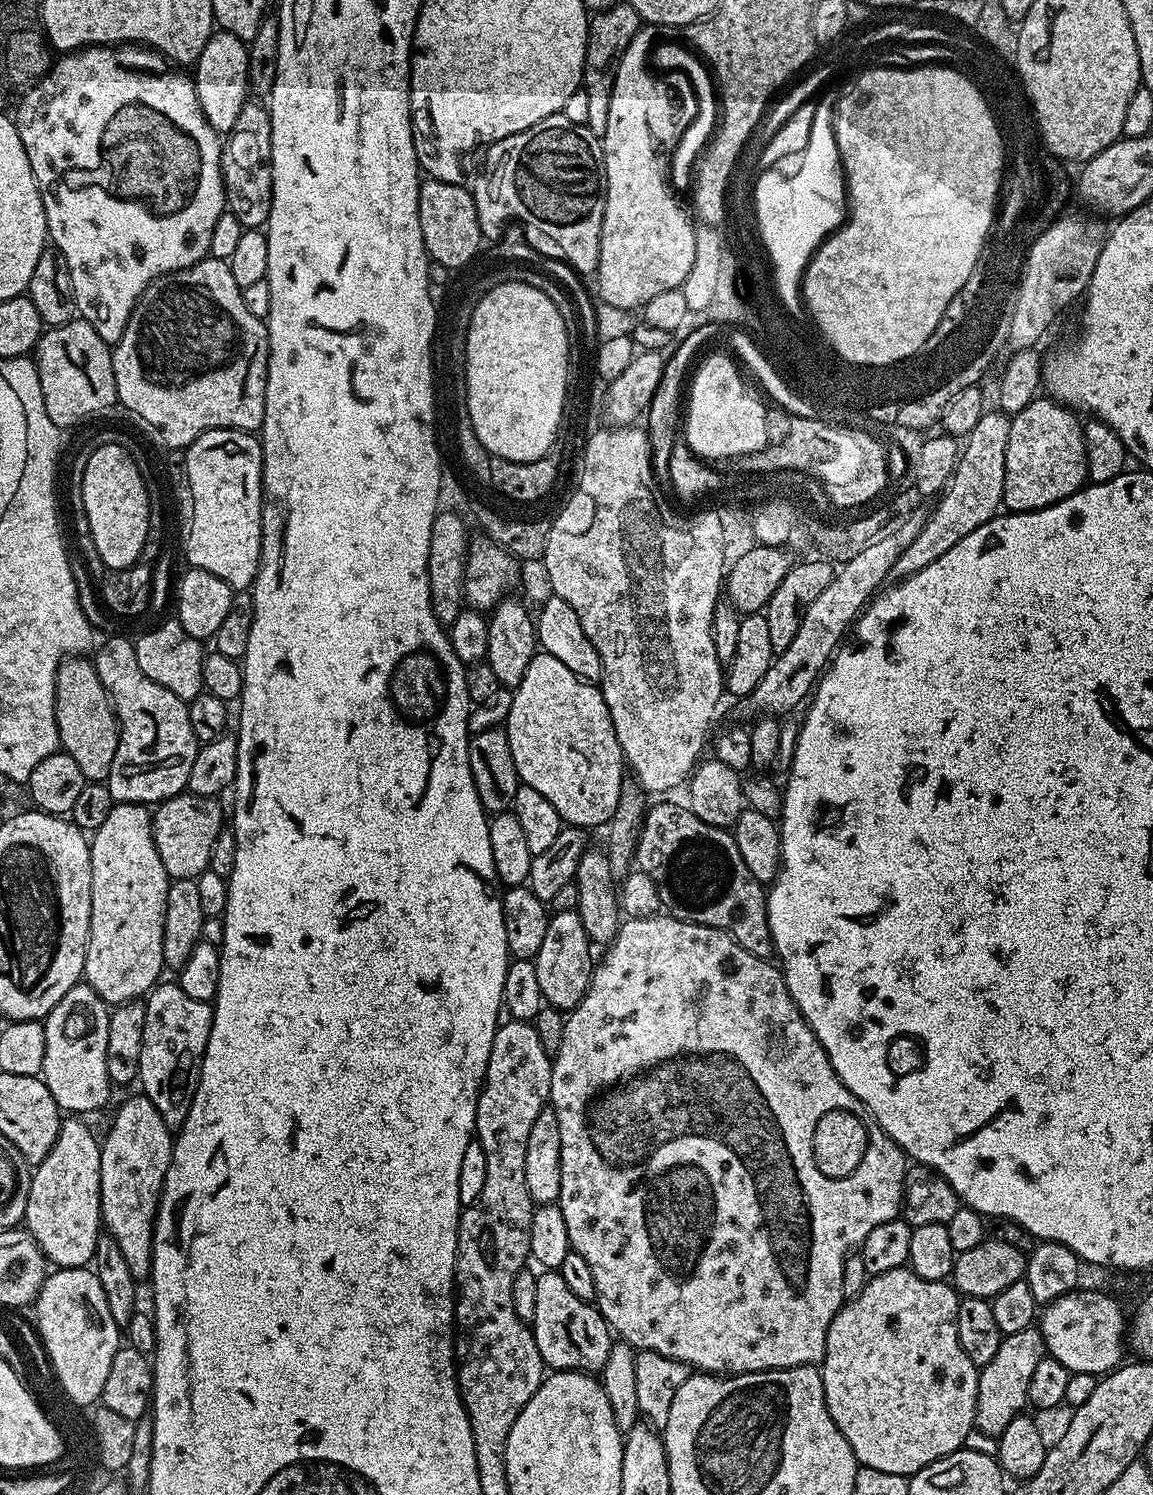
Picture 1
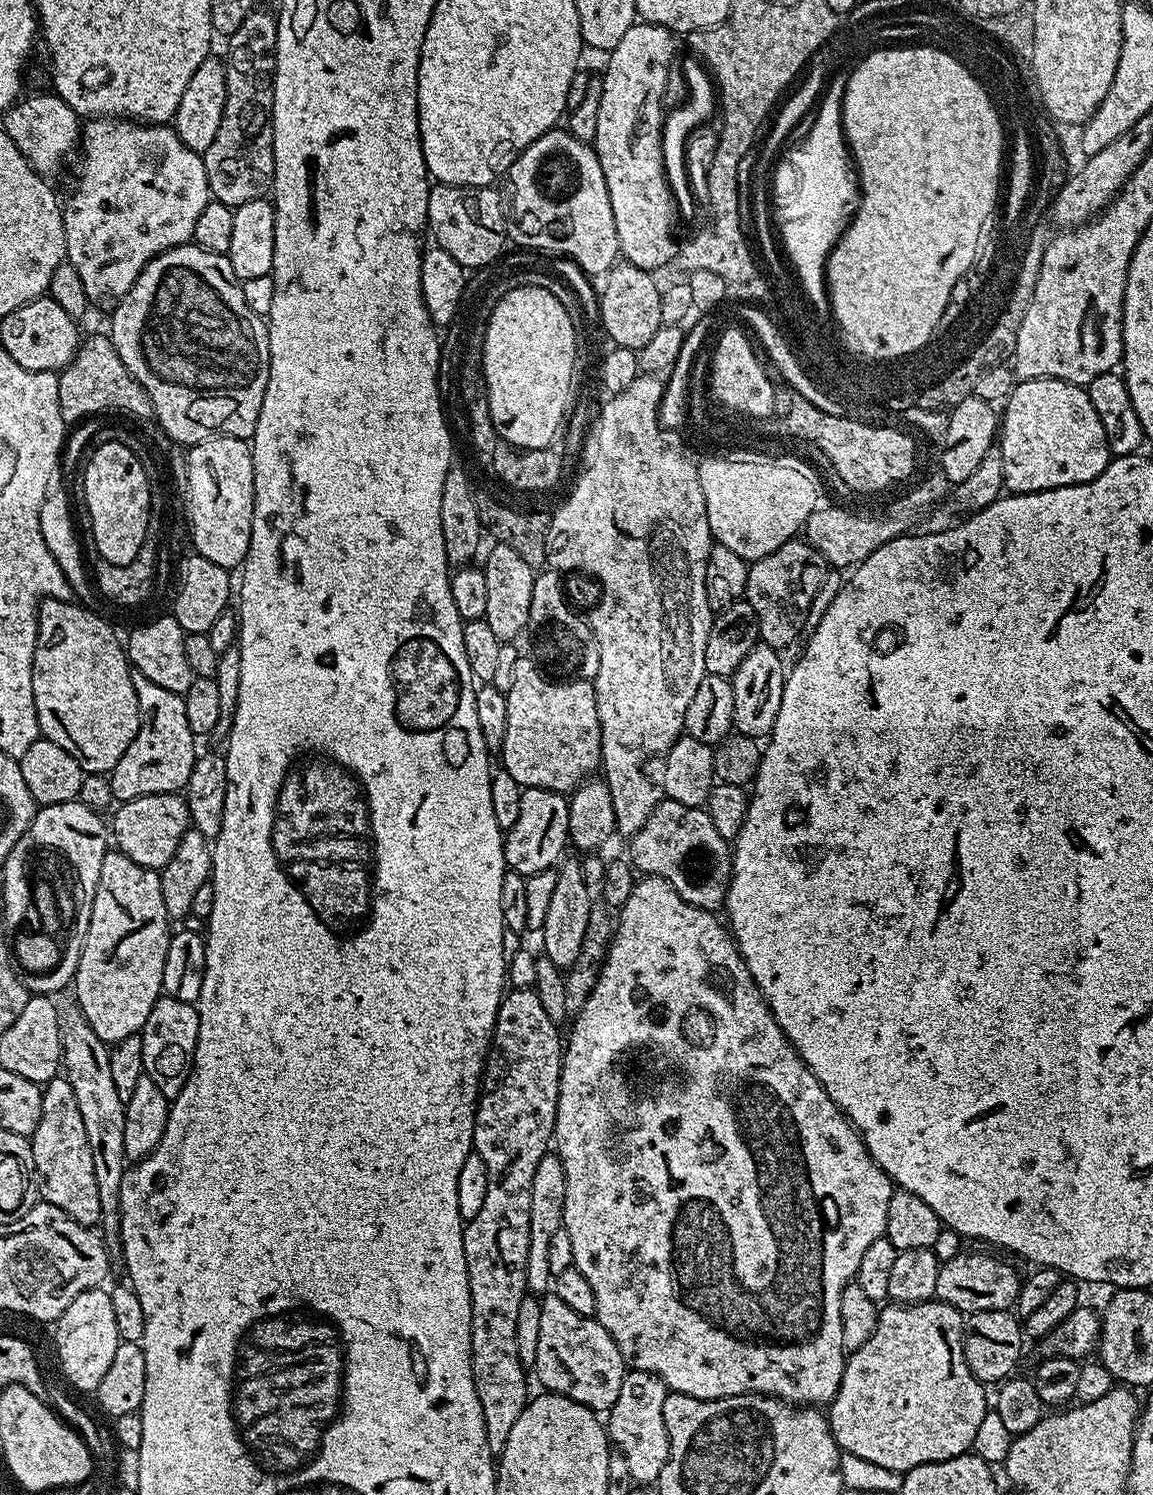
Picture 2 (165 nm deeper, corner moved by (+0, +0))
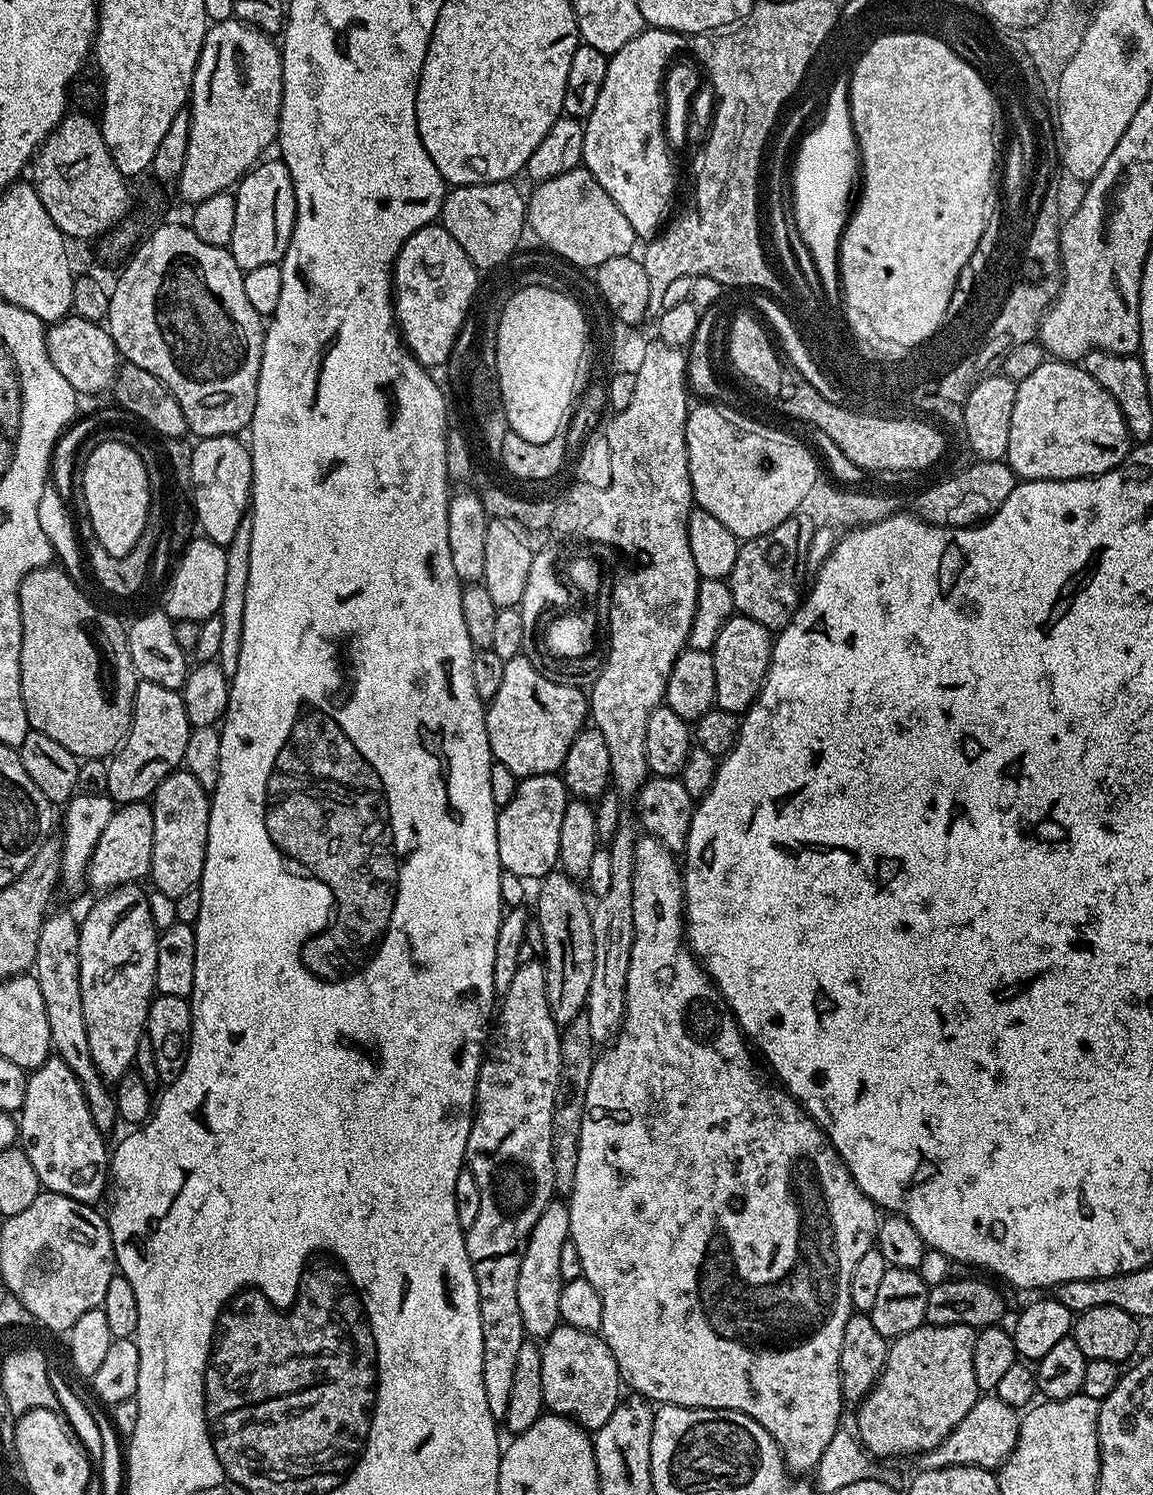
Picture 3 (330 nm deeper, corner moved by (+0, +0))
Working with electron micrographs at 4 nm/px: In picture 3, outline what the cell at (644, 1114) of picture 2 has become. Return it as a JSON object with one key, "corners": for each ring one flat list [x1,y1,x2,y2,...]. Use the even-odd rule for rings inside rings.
{"corners":[[647,834,641,835,634,846,634,946,630,950,630,970,626,974,626,1010,624,1023,615,1040,611,1041,595,1057,593,1072,590,1074,589,1085,586,1087,585,1110,582,1114,581,1136,578,1138,578,1162,575,1167,573,1190,566,1196,568,1213,570,1214,570,1239,574,1246,578,1246,578,1258,582,1258,583,1279,598,1290,598,1298,602,1298,602,1326,599,1335,603,1336,606,1346,610,1346,610,1354,614,1354,614,1362,620,1371,620,1379,628,1384,633,1393,643,1396,649,1402,661,1404,677,1404,683,1408,721,1408,734,1410,754,1418,770,1438,780,1447,784,1456,784,1466,789,1473,811,1473,818,1466,818,1458,826,1451,830,1438,841,1431,840,1411,846,1408,844,1396,840,1392,840,1355,842,1354,842,1334,846,1330,848,1317,853,1315,854,1309,850,1302,850,1274,854,1274,854,1266,862,1254,869,1252,876,1242,878,1227,878,1209,872,1200,854,1182,847,1166,837,1154,836,1147,828,1140,828,1135,812,1121,812,1117,800,1107,800,1103,783,1087,777,1086,771,1079,764,1077,764,1072,752,1061,753,1049,746,1043,746,1037,740,1031,737,1017,728,1009,724,995,720,993,712,977,704,971,704,965,693,954,686,943,686,929,684,926,684,878,681,865,678,863,677,853,672,849,662,846,658,838]]}

